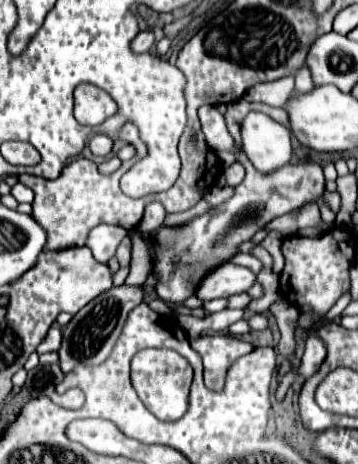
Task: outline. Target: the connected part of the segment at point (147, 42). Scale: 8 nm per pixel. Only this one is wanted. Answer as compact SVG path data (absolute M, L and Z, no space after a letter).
M138 32L136 38L130 42L130 50L132 50L134 54L150 52L152 46L154 46L154 34L152 34L152 32Z

